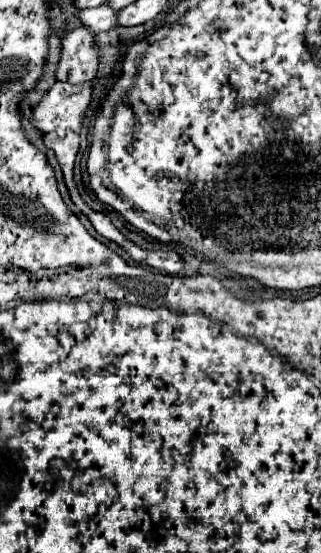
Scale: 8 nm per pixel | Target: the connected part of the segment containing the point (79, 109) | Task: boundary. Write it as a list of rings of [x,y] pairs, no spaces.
[[[56,81],[32,111],[32,127],[42,133],[64,135],[66,129],[78,131],[82,115],[90,105],[92,83],[70,85]]]

